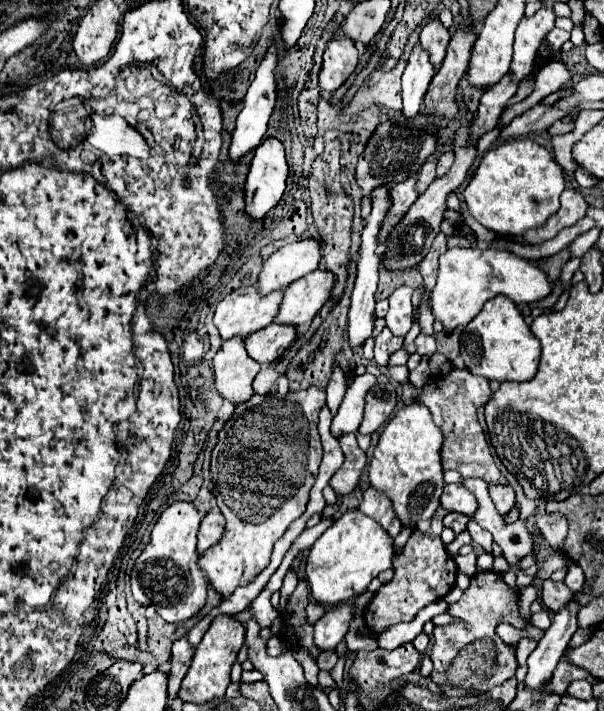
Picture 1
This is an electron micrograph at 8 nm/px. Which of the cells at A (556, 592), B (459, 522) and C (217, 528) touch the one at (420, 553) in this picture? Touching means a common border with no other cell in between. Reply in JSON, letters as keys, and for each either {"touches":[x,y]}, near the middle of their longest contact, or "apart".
{"A":"apart","B":{"touches":[443,520]},"C":"apart"}

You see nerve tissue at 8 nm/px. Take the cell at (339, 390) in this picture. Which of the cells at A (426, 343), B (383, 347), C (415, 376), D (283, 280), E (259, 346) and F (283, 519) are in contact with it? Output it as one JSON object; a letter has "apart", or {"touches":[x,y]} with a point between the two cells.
{"A":"apart","B":"apart","C":"apart","D":"apart","E":"apart","F":{"touches":[325,396]}}

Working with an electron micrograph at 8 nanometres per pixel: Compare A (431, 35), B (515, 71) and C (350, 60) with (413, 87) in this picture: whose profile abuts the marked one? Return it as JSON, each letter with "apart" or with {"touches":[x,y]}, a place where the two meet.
{"A":{"touches":[428,54]},"B":"apart","C":"apart"}

